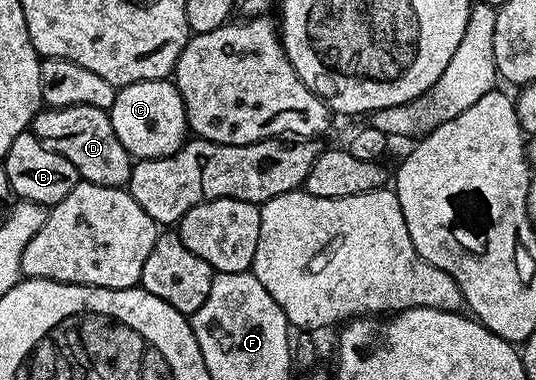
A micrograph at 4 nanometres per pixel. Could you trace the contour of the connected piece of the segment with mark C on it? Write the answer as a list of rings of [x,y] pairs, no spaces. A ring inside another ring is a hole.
[[[173,79],[145,80],[119,88],[108,111],[112,130],[116,130],[116,138],[120,138],[131,157],[138,160],[164,158],[176,154],[188,139],[184,102]]]

